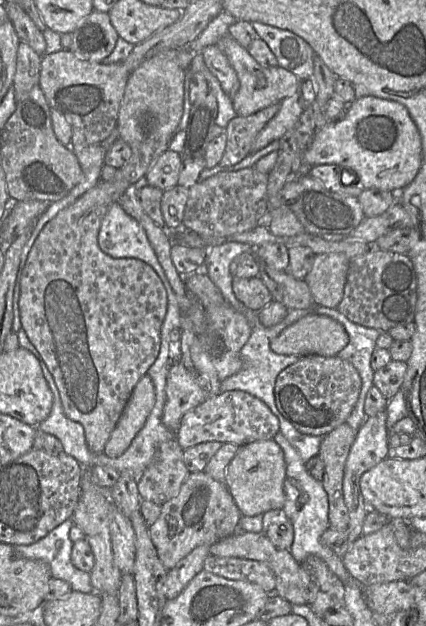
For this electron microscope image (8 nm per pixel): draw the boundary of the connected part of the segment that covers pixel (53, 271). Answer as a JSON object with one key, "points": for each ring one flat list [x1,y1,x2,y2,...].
{"points":[[146,138,136,148,132,148,132,155,128,162,116,173,111,180,100,180,93,188,78,198,72,205,59,211,41,230,36,238,25,266,20,281,19,311,21,327,26,332,30,342,35,346,43,361,52,374,59,390,64,414,71,420,80,423,85,431,85,438,89,449,93,453,102,453,108,442,121,414,130,398,133,389,155,362,160,351,160,330,167,312,167,292,158,274,151,266,140,259,113,258,104,253,98,244,98,234,103,218,111,205,118,203,120,198,129,193,138,182,143,179,154,161,165,151,169,150,170,140]]}

